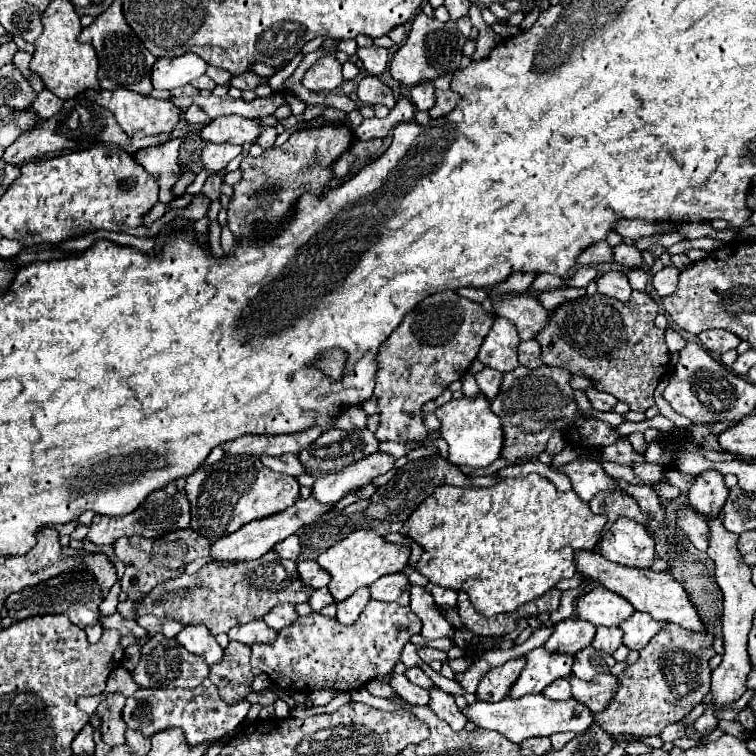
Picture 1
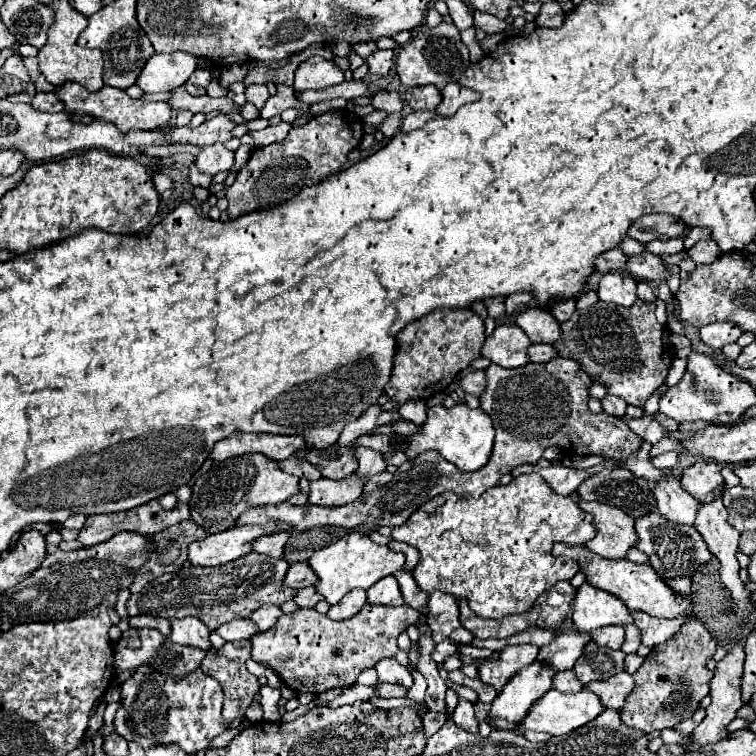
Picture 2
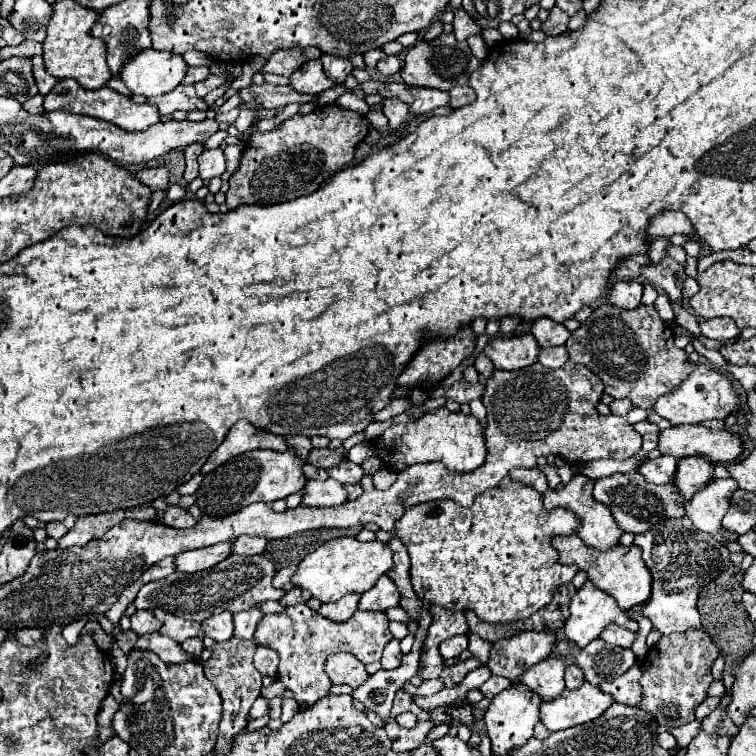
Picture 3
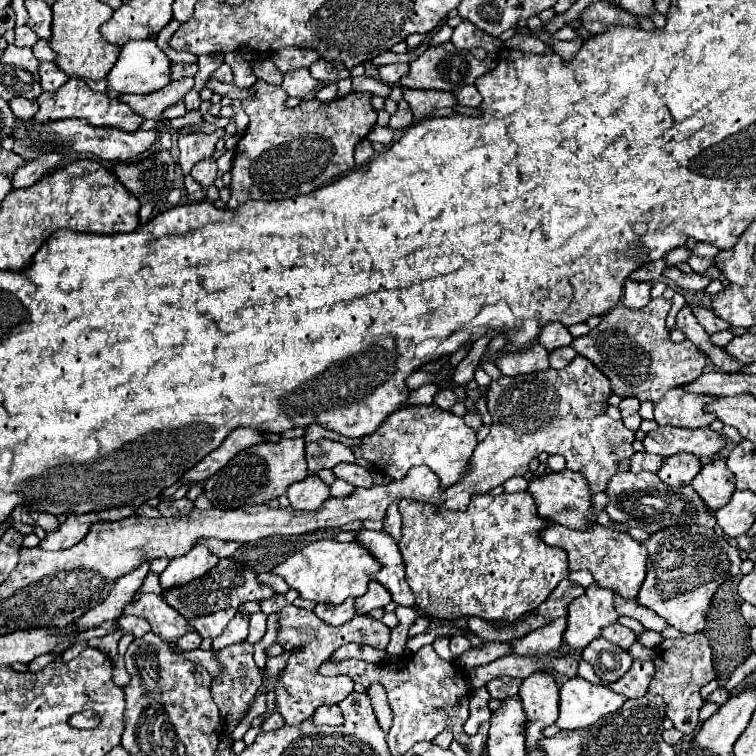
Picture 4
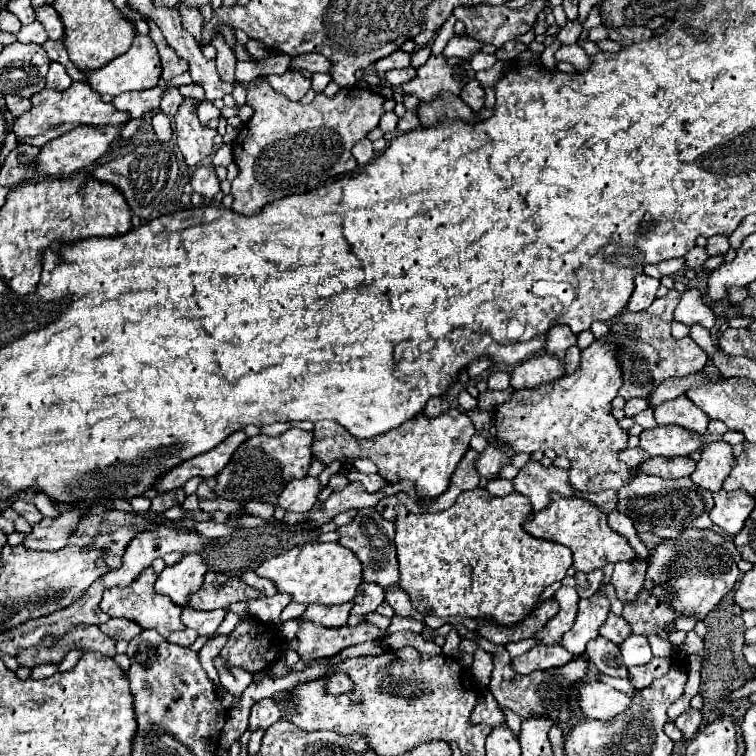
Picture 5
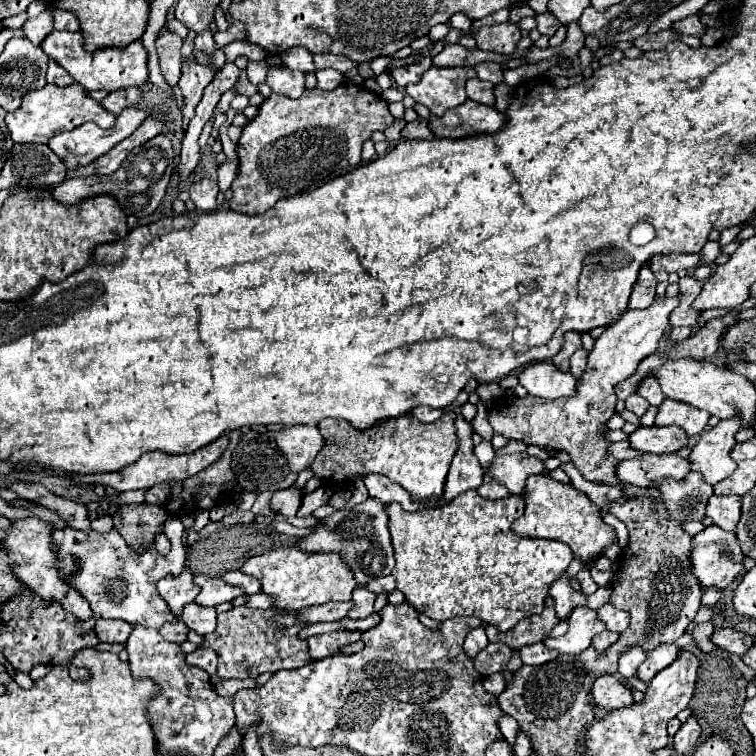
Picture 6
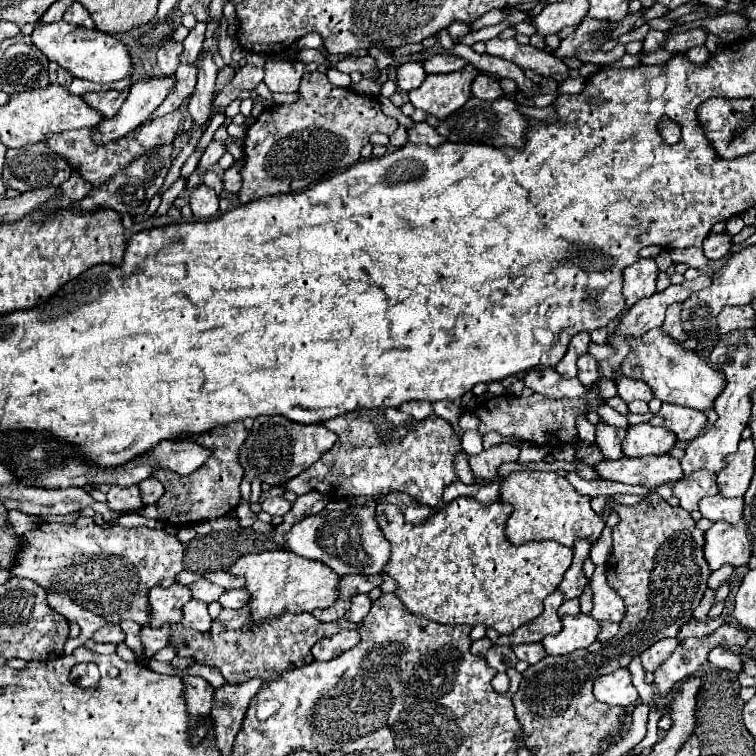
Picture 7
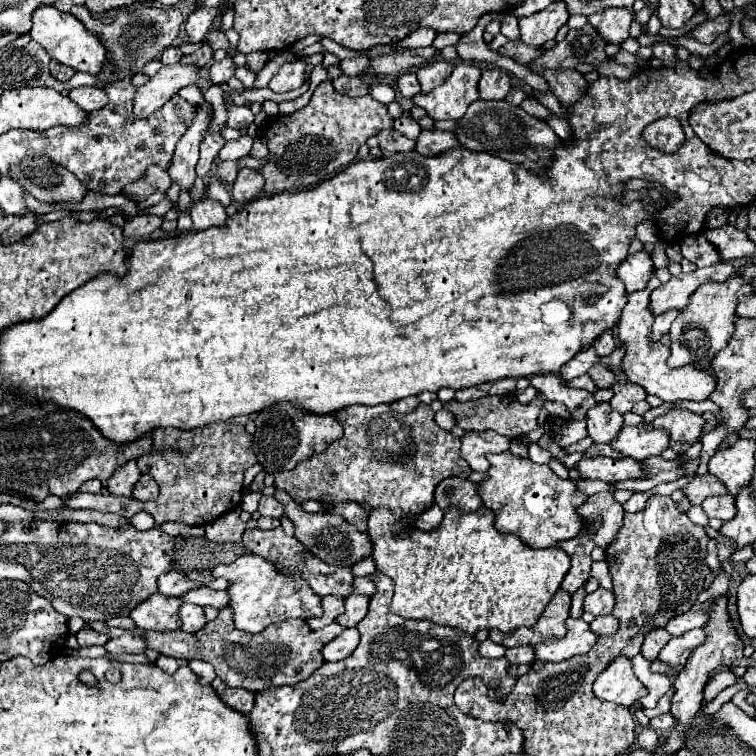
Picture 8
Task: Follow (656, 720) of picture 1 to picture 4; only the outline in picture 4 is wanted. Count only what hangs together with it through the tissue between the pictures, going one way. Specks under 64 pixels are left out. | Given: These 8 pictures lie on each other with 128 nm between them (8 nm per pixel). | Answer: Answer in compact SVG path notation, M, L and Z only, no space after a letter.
M690 634L678 640L664 640L660 646L654 648L654 666L656 674L650 682L648 692L660 694L666 702L666 716L674 722L674 728L682 734L692 734L700 720L698 712L702 708L700 688L714 680L714 668L712 668L712 650L708 646L708 640L704 634Z

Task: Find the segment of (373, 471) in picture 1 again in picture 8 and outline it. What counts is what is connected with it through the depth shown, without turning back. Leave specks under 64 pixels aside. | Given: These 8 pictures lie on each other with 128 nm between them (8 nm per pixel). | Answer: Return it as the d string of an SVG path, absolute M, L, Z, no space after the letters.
M262 496L260 506L258 506L260 516L268 516L268 518L280 518L284 514L282 504L274 498L274 496Z

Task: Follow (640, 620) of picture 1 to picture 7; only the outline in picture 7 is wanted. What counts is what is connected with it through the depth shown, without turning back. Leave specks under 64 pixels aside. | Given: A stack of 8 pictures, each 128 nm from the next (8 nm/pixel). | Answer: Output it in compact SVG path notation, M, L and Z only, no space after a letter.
M720 520L710 530L706 530L704 554L712 572L722 564L746 564L752 556L750 548L752 542L746 532L746 520L742 520L740 524L726 524L724 520Z

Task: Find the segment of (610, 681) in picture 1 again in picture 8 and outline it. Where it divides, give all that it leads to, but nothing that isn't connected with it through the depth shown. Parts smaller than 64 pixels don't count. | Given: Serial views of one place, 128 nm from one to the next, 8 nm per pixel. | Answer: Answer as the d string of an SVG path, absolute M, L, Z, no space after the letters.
M656 628L654 632L646 634L646 640L642 644L642 656L646 656L648 660L656 660L658 652L662 650L662 646L666 646L666 642L670 640L670 634L664 628Z

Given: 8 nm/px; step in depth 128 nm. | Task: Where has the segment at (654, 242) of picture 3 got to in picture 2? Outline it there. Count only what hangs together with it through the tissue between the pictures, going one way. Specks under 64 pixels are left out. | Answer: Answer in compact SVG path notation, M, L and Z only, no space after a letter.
M624 238L622 240L622 244L620 244L620 248L628 254L628 256L640 256L640 254L644 254L646 252L646 244L644 242L638 242L638 240L634 240L634 238Z

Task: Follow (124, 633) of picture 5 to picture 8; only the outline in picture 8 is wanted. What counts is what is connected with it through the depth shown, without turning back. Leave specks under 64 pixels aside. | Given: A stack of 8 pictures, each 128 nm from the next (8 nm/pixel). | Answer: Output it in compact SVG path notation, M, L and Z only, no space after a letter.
M84 626L78 634L76 634L76 640L82 648L88 648L88 646L102 646L108 642L108 636L92 630L90 626Z

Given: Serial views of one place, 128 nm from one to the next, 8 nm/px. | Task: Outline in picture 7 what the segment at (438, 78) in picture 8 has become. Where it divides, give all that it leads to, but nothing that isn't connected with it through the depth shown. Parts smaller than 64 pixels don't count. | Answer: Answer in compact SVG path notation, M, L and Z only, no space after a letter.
M436 54L424 60L424 70L428 74L442 74L442 72L454 72L466 66L464 58L450 56L450 54Z

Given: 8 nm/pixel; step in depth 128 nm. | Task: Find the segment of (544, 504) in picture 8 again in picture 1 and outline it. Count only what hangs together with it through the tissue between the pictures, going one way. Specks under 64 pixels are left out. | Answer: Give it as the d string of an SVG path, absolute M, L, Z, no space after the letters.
M578 550L578 552L574 552L574 556L576 556L574 562L576 562L578 574L582 574L582 576L590 578L592 582L604 586L606 590L620 594L636 610L652 614L654 620L674 622L674 624L680 624L682 628L690 628L690 630L696 630L696 632L704 630L704 626L702 626L702 622L696 614L696 608L692 606L686 590L680 586L678 580L674 580L674 576L670 572L654 572L650 568L626 568L622 564L608 562L596 550Z

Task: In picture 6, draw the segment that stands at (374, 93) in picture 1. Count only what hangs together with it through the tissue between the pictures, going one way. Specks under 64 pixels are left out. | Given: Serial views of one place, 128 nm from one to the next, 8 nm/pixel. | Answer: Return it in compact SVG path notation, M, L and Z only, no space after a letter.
M418 118L416 122L406 124L406 128L402 130L402 136L406 140L430 140L430 138L434 138L434 134L428 128L428 122L422 120L422 118Z

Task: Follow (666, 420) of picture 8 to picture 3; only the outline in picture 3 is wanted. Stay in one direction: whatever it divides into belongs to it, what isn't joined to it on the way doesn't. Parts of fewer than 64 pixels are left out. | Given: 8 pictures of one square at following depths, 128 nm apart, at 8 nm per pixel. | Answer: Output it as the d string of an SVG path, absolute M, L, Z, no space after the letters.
M698 364L698 368L672 392L668 392L666 396L660 396L658 402L654 404L654 410L670 420L674 426L678 424L700 424L712 418L724 420L728 414L738 410L738 394L732 386L732 382L722 374L716 372L714 368L708 368L706 364Z

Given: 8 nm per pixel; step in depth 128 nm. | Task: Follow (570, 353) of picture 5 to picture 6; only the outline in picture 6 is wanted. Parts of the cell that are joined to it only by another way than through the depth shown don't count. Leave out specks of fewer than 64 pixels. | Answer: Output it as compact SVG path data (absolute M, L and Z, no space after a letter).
M584 348L576 350L570 358L570 372L576 376L576 378L582 378L582 372L586 370L586 360L588 360L588 352Z

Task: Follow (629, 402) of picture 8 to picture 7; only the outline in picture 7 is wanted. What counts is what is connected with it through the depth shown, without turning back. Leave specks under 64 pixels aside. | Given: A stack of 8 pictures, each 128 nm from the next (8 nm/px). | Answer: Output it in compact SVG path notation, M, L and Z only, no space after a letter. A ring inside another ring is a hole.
M590 344L590 354L592 354L592 356L594 356L598 362L602 362L602 360L606 360L606 358L614 356L614 348L612 348L610 344L604 344L604 346ZM614 372L614 382L616 382L616 388L618 388L618 396L630 404L634 400L644 400L644 402L650 402L654 398L652 390L640 382L640 380L630 380L630 378L624 378L622 374Z

